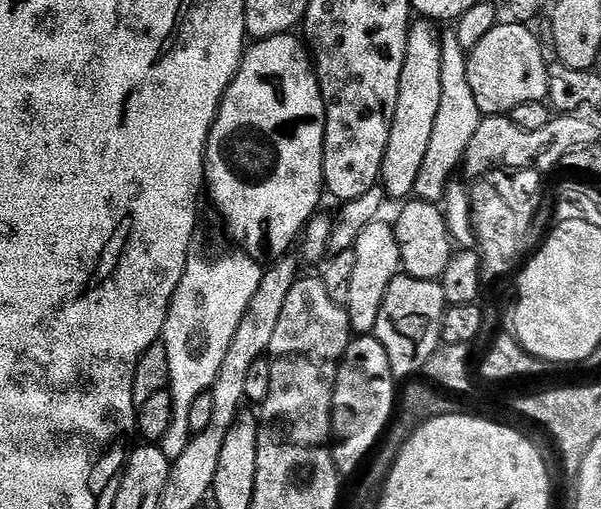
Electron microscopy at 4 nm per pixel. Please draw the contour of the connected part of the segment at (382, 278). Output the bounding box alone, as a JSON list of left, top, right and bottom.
[347,222,402,333]

